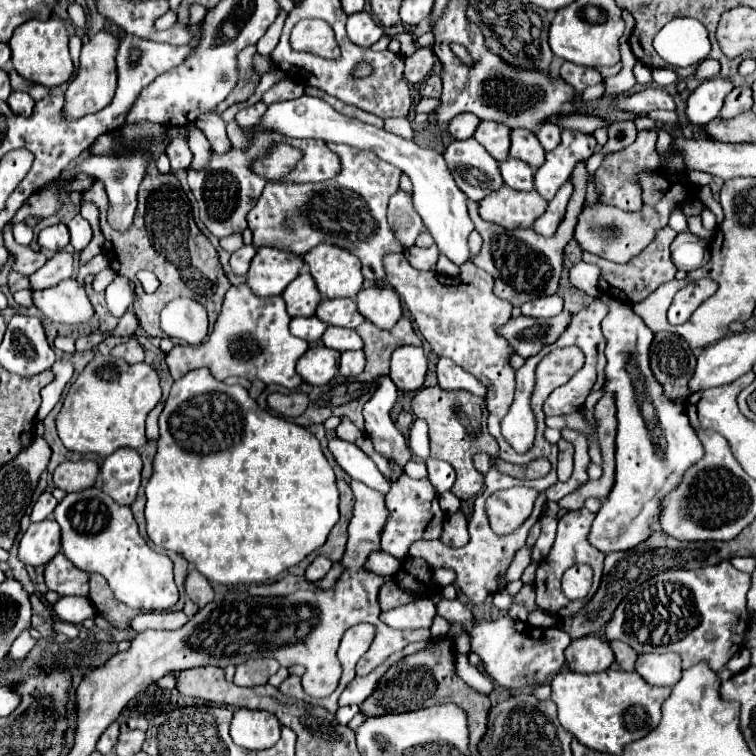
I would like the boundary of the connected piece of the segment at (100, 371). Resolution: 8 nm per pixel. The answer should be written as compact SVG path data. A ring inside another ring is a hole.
M96 356L70 386L64 406L56 418L60 440L70 452L110 456L118 448L142 448L148 440L144 422L162 398L160 378L148 364L126 364L122 358Z

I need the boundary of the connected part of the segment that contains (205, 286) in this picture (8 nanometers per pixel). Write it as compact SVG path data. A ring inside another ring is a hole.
M156 164L148 166L146 178L142 180L142 186L138 190L138 210L136 220L126 234L118 234L116 230L110 230L110 224L106 222L106 210L108 210L108 198L102 182L94 182L90 190L82 194L86 202L94 202L100 210L100 228L104 234L104 254L110 262L110 268L136 286L136 304L134 314L140 322L140 326L156 338L164 338L164 332L160 330L160 310L174 298L192 298L200 300L204 298L204 308L208 312L210 324L214 324L214 318L218 316L218 310L222 306L224 294L230 288L230 282L222 270L218 250L210 244L210 240L200 232L192 218L190 202L178 182L178 178L168 172L160 174L156 170ZM138 270L150 270L158 276L162 282L160 288L154 294L142 294L142 284L136 278Z

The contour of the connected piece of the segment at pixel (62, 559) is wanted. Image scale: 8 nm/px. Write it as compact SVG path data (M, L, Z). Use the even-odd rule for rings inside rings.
M62 552L56 554L44 570L48 590L60 596L84 596L88 598L88 574L78 570Z

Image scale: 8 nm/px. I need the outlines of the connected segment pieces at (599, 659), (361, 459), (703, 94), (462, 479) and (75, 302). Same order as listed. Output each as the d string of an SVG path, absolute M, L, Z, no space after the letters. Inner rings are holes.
M582 636L572 640L564 650L564 656L572 672L602 672L614 662L610 644L596 636Z
M332 438L328 442L328 448L330 448L334 460L342 466L342 470L350 478L360 480L360 482L368 484L370 488L374 488L374 490L378 490L382 494L386 494L390 490L390 480L386 480L378 472L376 464L358 446L354 446L350 442L344 442L340 438Z
M710 78L704 80L688 98L686 114L692 124L708 124L714 120L724 104L724 98L734 88L734 84L726 78Z
M438 384L432 388L420 388L412 398L412 414L422 418L430 428L430 448L432 458L448 462L456 470L456 482L452 486L452 494L460 500L474 498L482 488L482 474L474 470L472 456L476 450L486 450L490 456L498 456L498 444L490 436L486 426L486 402L480 396L474 396L468 390L444 390Z
M62 280L58 286L38 290L32 296L34 306L42 310L46 318L58 324L80 326L94 316L92 302L86 292L76 284L76 280Z

